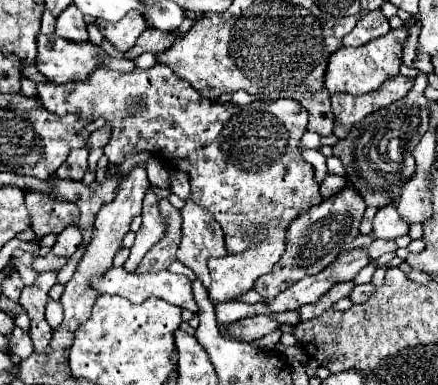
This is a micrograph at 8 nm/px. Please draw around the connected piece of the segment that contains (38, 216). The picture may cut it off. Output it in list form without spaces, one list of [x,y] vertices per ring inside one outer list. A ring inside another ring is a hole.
[[[26,191],[26,207],[30,211],[30,227],[36,237],[44,237],[48,233],[60,233],[66,225],[70,225],[80,211],[70,201],[56,201],[46,193]]]

